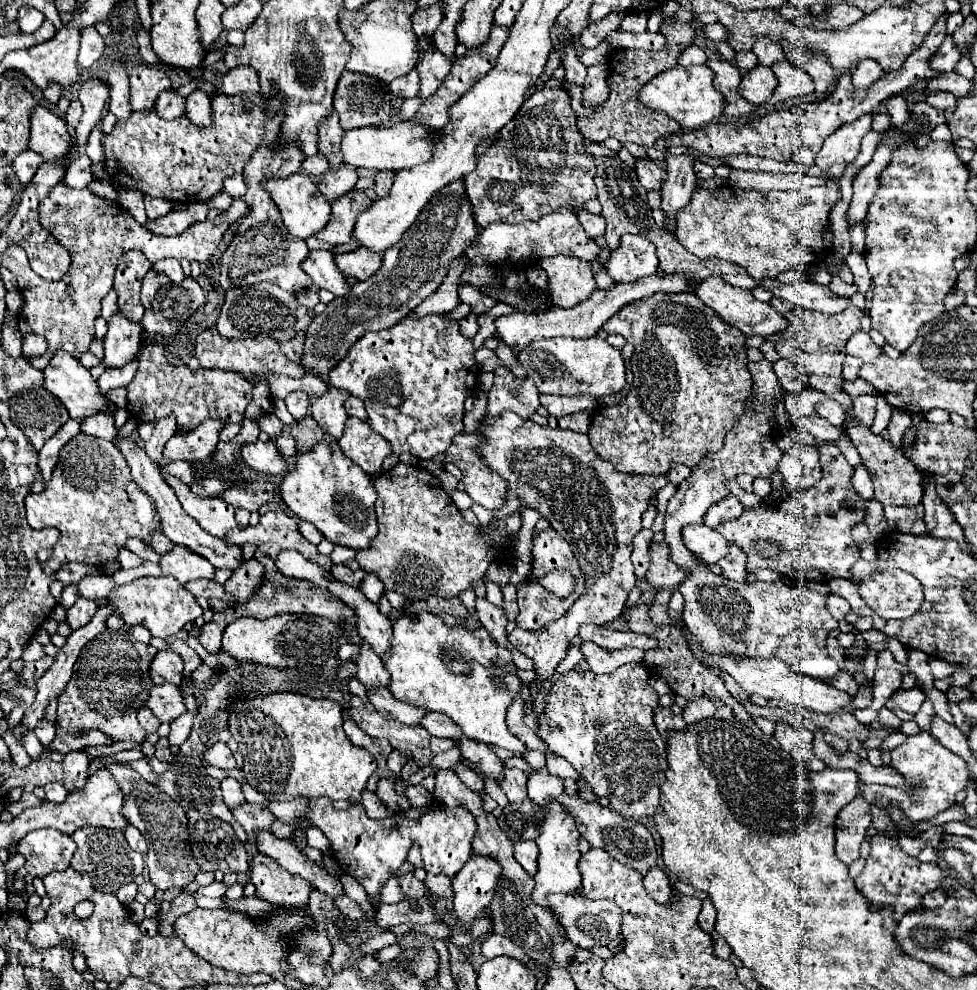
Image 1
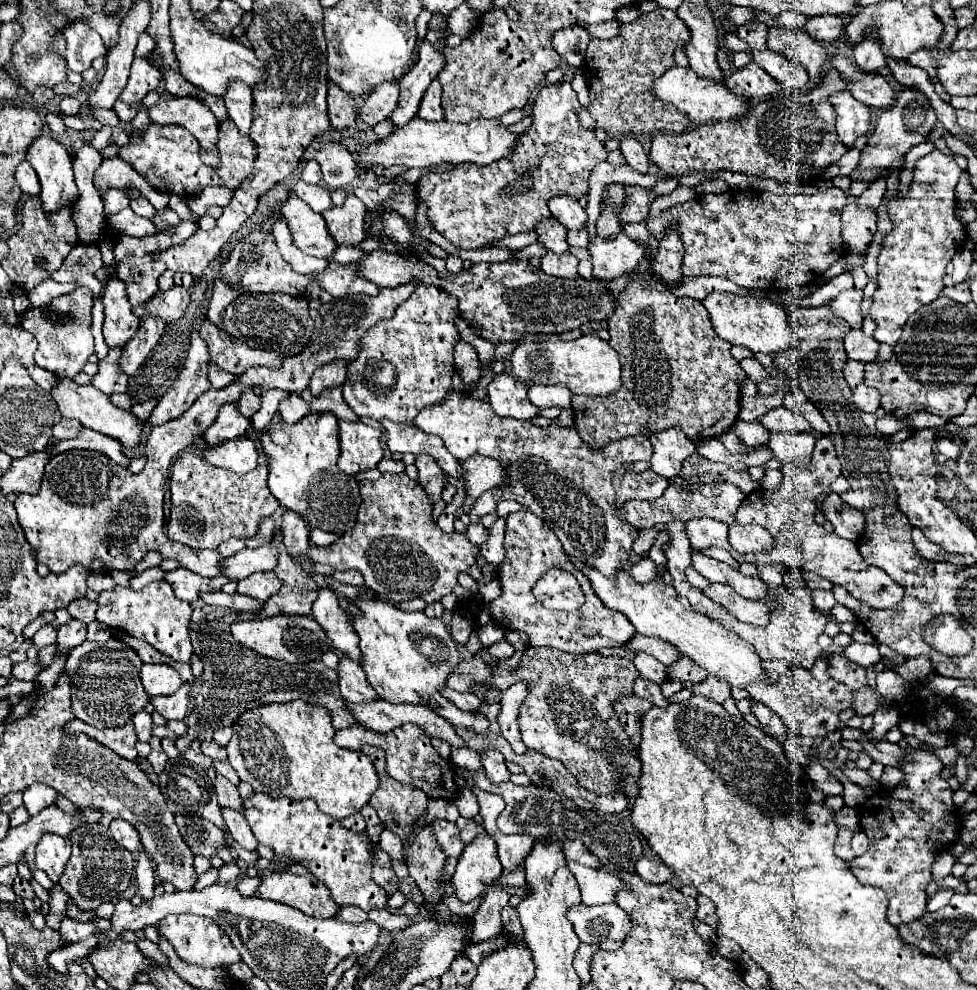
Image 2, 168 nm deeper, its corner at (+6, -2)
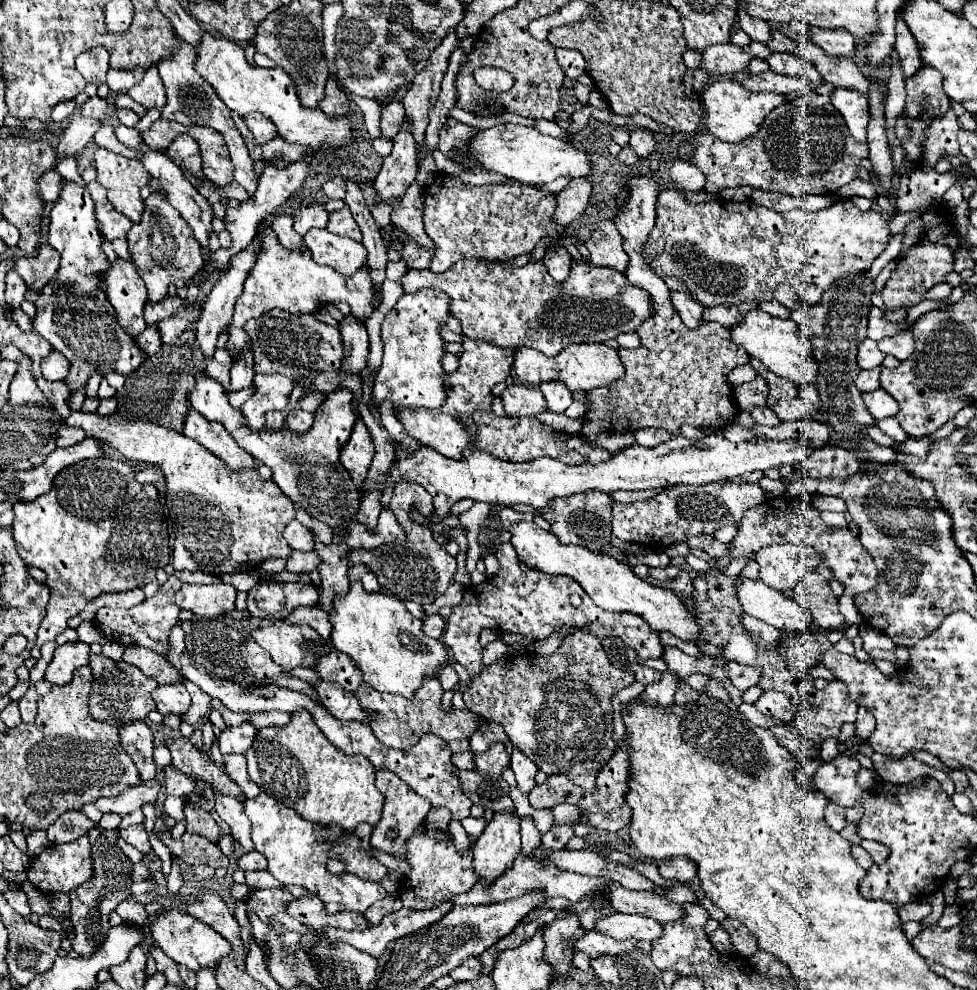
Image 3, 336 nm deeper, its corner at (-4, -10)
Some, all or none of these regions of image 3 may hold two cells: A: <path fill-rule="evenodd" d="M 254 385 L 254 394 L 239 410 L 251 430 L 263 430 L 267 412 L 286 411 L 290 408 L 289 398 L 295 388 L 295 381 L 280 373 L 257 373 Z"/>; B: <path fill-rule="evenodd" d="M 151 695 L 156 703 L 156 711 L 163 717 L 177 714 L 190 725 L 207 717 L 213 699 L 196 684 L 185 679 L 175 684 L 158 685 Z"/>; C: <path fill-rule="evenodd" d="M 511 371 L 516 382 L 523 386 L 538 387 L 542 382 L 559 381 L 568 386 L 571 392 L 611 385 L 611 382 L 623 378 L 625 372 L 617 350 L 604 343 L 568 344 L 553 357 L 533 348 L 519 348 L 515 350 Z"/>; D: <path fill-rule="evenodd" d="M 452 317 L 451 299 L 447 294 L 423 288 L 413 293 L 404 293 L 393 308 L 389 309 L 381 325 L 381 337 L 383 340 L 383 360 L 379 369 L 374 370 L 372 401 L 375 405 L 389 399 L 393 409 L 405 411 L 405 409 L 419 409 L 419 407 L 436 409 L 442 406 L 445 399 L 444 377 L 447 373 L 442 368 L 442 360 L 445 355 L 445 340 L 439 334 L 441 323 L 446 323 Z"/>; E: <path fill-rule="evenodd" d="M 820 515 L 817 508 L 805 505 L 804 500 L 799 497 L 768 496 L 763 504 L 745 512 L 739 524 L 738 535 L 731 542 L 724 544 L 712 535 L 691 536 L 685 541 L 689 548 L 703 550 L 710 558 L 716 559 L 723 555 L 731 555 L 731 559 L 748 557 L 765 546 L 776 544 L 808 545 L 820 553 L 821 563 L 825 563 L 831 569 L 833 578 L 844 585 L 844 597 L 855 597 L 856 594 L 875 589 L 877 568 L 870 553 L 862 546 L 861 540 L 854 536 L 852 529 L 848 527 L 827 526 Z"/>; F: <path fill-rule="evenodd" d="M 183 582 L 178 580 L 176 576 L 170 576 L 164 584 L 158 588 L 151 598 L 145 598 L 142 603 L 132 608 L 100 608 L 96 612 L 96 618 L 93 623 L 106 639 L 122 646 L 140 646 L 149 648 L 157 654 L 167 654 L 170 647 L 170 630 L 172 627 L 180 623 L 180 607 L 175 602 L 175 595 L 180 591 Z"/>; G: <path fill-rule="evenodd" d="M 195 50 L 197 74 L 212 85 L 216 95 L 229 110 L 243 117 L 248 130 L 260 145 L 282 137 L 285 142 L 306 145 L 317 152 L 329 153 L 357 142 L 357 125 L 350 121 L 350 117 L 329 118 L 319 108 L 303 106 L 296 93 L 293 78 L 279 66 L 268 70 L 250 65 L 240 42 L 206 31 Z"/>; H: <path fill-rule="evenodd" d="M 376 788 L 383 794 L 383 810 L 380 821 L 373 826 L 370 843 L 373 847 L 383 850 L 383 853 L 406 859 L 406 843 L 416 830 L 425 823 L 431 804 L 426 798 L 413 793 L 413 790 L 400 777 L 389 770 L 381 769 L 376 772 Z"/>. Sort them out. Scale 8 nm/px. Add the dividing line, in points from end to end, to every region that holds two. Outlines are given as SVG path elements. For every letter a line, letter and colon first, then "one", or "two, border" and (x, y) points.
A: one
B: two, border (183, 682), (183, 686), (190, 696), (190, 704), (180, 715)
C: one
D: one
E: one
F: one
G: two, border (243, 117), (253, 111), (262, 113), (275, 126), (279, 136)
H: one

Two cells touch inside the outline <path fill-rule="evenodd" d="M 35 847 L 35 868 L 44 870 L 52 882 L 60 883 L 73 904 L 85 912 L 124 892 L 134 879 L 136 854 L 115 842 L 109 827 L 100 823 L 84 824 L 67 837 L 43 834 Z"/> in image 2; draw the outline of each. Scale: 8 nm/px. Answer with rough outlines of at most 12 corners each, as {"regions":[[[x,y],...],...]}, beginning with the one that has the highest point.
{"regions":[[[108,826],[67,836],[59,883],[80,910],[124,892],[135,853]],[[46,833],[35,847],[35,868],[59,883],[71,856],[70,839]]]}

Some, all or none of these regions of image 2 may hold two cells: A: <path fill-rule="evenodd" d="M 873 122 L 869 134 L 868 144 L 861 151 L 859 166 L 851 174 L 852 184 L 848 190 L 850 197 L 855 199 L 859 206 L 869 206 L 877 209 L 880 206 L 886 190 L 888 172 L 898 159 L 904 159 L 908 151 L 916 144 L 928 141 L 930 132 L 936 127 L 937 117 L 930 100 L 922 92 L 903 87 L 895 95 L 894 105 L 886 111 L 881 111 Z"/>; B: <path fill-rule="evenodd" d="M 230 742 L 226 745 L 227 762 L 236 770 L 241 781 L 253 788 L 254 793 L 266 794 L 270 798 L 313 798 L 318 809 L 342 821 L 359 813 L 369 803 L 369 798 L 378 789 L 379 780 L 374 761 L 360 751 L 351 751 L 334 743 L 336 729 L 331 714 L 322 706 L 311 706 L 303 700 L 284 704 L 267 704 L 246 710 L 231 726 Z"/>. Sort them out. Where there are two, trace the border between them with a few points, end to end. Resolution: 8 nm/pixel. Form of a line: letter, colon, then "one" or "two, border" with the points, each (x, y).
A: two, border (887, 172), (885, 171), (866, 190), (854, 198)
B: one

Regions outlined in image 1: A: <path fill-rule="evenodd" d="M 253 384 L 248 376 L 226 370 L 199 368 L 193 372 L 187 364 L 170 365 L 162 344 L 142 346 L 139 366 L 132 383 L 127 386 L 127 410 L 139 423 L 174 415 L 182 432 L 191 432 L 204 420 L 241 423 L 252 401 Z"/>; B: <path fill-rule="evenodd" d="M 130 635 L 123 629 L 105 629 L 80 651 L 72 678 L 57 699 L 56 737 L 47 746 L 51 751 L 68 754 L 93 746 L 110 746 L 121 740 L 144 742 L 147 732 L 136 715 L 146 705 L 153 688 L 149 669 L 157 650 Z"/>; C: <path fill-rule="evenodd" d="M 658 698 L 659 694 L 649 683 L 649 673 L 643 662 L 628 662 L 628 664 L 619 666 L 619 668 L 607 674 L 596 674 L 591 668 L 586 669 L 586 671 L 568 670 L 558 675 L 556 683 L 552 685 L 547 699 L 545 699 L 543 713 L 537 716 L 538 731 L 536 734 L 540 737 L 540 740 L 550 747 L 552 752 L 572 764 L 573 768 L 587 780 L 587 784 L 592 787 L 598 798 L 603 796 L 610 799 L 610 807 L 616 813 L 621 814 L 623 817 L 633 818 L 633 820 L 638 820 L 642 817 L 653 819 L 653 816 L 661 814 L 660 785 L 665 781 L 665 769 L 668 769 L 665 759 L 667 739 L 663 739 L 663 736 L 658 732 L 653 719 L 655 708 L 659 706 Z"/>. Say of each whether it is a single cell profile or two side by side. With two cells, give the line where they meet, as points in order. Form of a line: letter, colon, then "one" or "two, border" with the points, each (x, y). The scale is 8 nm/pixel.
A: one
B: two, border (57, 720), (67, 730), (76, 731), (94, 728), (103, 731), (114, 741)
C: one

